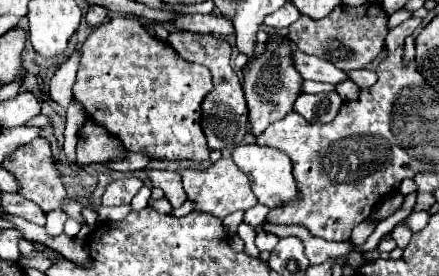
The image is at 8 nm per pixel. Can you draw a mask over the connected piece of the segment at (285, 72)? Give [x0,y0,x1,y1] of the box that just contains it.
[244,35,302,135]

